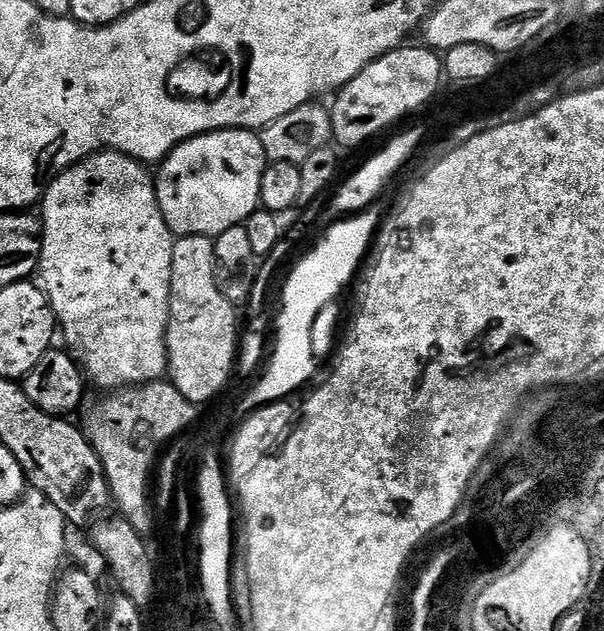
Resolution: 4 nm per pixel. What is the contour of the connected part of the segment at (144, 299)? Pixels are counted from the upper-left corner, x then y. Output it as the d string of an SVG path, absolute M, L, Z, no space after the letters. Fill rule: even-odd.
M93 153L53 178L39 202L40 284L57 315L60 332L65 332L64 344L77 345L76 360L90 378L97 377L105 391L145 387L160 382L157 380L170 372L167 334L175 237L157 206L154 178L145 169L148 168L142 162L126 153Z

